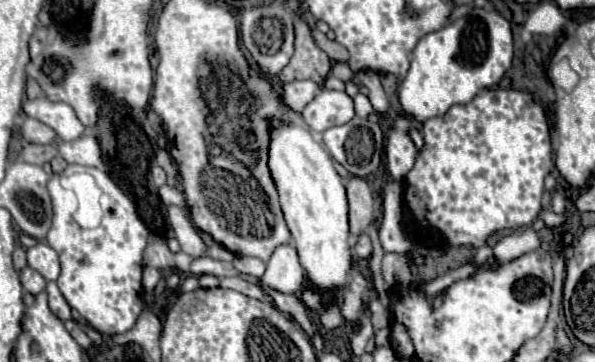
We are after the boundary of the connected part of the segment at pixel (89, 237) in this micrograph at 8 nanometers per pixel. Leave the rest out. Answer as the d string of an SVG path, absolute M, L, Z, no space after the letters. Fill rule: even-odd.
M74 164L68 166L68 168L62 172L62 176L60 176L60 174L54 174L54 176L52 176L52 180L48 182L48 192L50 192L50 198L52 198L54 220L52 220L52 228L50 228L48 236L46 236L46 242L48 242L48 246L50 246L52 250L56 250L58 258L60 258L60 268L62 268L62 272L60 272L56 284L58 284L58 288L60 288L62 296L64 296L66 302L68 302L74 310L78 310L78 314L80 314L80 316L82 316L96 332L100 332L102 336L104 336L104 334L106 334L106 336L114 336L114 334L124 334L124 332L128 332L128 330L136 324L136 320L138 320L138 316L140 316L140 312L142 312L142 308L144 308L144 292L142 292L140 280L142 280L142 270L144 270L144 264L142 264L142 252L144 252L146 240L148 240L148 228L144 226L142 218L138 216L138 210L136 210L132 198L130 198L126 192L122 192L120 186L118 186L106 172L102 172L102 170L98 170L98 168L84 168L84 166L74 166ZM80 174L88 174L88 176L92 178L92 182L90 182L90 184L80 182L80 186L78 186L74 180L70 180L70 178L78 178ZM74 190L86 190L86 192L78 194L78 206L80 206L80 208L70 210L70 204L74 204L74 200L68 202L68 192L74 192Z

